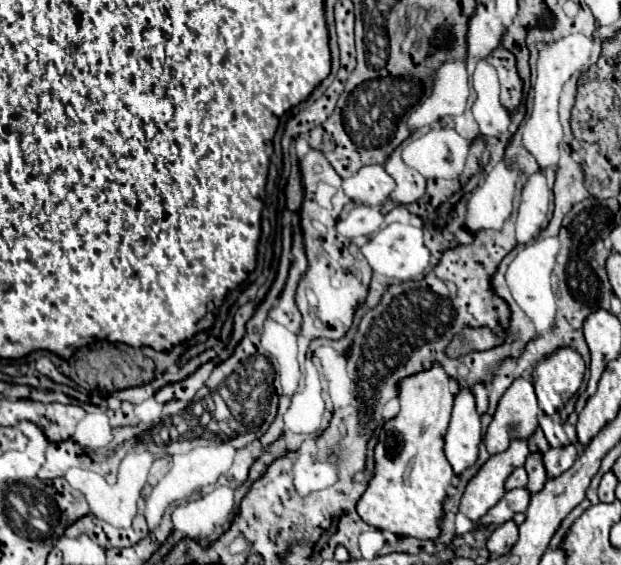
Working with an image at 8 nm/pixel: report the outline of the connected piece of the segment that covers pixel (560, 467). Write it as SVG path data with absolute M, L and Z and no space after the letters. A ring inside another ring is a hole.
M572 440L572 442L566 444L566 446L560 446L560 448L550 448L550 450L544 454L544 466L546 466L548 478L554 478L554 476L562 474L564 470L568 470L568 468L574 464L576 456L578 456L576 440Z

